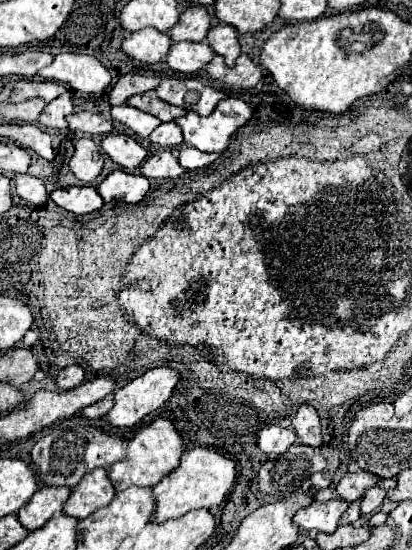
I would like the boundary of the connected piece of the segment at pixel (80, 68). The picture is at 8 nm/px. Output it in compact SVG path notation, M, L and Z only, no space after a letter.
M61 53L55 61L39 71L41 81L67 83L79 93L101 93L111 85L109 71L91 55Z

